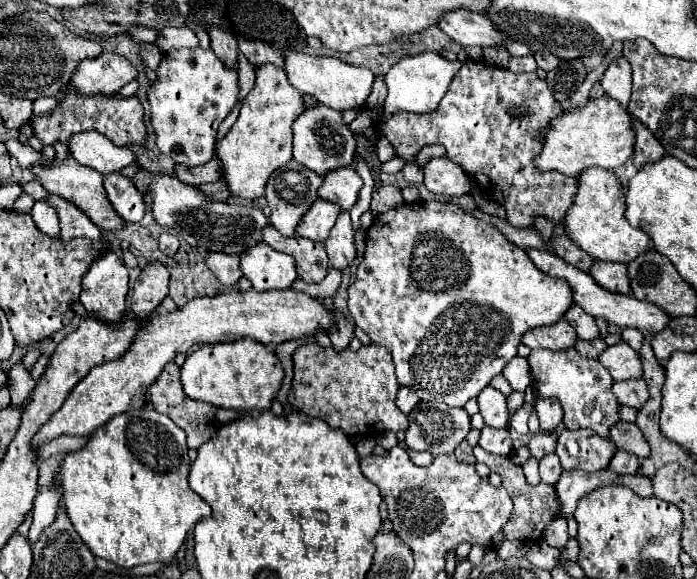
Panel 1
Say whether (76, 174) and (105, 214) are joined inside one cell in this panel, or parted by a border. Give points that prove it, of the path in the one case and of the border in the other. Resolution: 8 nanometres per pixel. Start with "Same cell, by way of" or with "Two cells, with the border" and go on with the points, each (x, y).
Same cell, by way of (92, 186)

